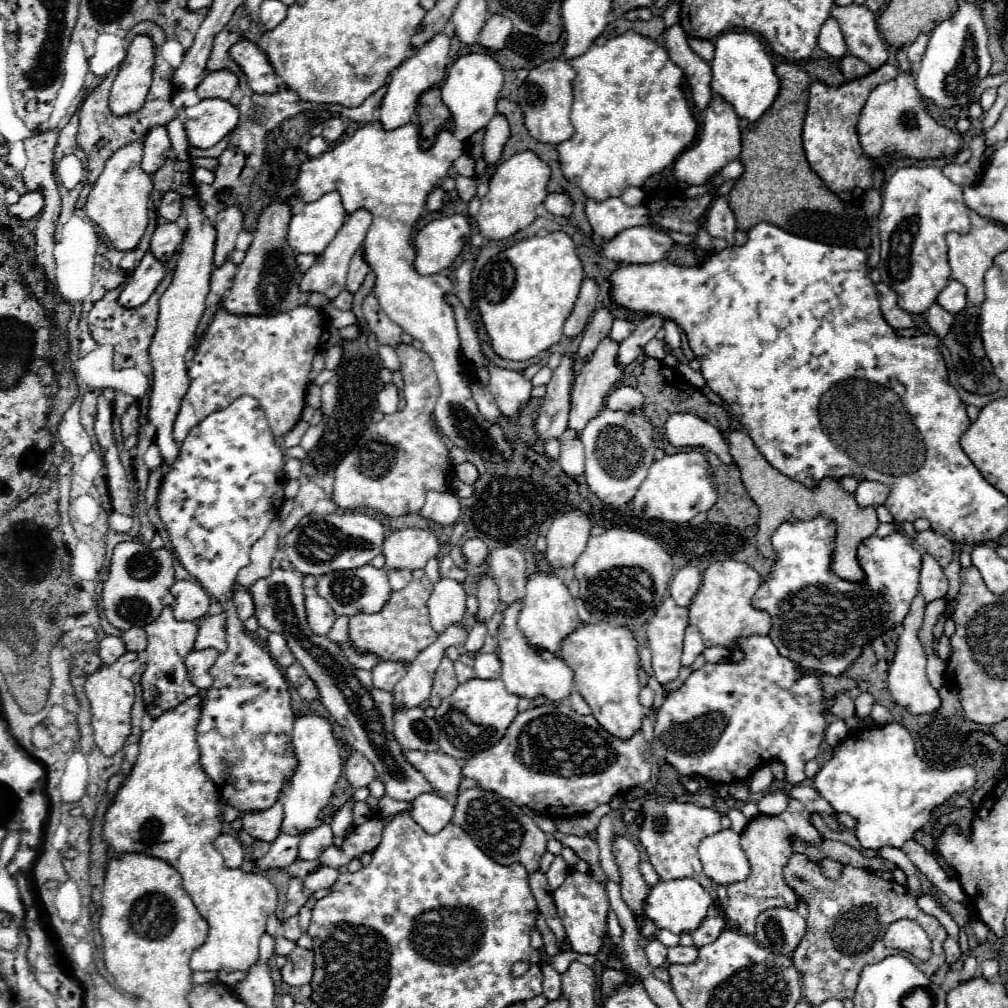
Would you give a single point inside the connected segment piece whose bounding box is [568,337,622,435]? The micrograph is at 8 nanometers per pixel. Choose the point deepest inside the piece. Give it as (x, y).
(592, 384)

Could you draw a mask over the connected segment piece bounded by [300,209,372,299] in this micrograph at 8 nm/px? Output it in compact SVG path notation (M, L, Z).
M360 209L360 211L352 213L344 221L344 225L336 233L336 237L330 241L330 245L324 249L324 253L318 257L318 261L304 273L304 277L300 281L300 291L304 291L304 293L322 293L328 299L334 299L346 287L346 273L348 273L350 259L360 249L360 243L364 241L364 235L366 235L370 225L372 225L372 215L368 215L368 211Z

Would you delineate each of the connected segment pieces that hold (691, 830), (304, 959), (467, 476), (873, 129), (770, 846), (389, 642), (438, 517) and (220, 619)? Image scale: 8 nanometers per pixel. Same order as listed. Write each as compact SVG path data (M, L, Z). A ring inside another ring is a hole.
M642 801L642 823L638 827L638 841L644 847L648 861L660 879L696 879L712 899L716 899L716 885L702 871L698 859L698 845L704 837L720 831L720 813L708 807L698 807L694 803L676 801Z
M294 947L292 953L288 953L288 957L286 957L286 965L282 967L282 979L290 987L302 987L302 985L310 983L312 971L314 971L312 951Z
M460 463L454 467L454 473L456 473L456 479L462 481L462 483L468 483L468 485L474 485L476 479L478 479L478 471L472 463Z
M900 71L898 77L878 85L870 93L858 121L858 135L870 157L908 155L916 159L936 159L940 155L954 155L964 145L962 135L958 137L958 133L940 127L930 113L926 113L926 99L918 93L912 71Z
M790 799L788 807L784 813L776 817L766 817L760 815L752 819L744 833L742 833L742 849L752 865L752 873L746 881L742 883L732 883L728 885L728 907L724 909L726 917L736 921L740 931L754 935L756 929L756 915L768 907L792 907L796 909L796 893L792 889L786 889L786 881L782 875L782 869L788 865L788 859L792 855L790 849L790 837L796 835L806 843L820 843L822 837L810 823L810 813L804 809L804 805L798 799Z
M422 569L414 571L414 579L408 587L402 591L396 591L390 595L386 605L372 615L360 613L350 617L348 621L348 635L350 635L350 645L356 651L372 653L380 657L381 661L403 661L411 663L415 657L426 647L436 641L438 633L432 631L430 627L430 617L428 617L428 595L432 593L432 583L428 581L426 573Z
M428 491L426 503L420 509L420 517L440 525L454 525L458 521L458 515L460 515L460 503L452 491L446 493Z
M206 613L200 619L196 619L198 625L198 635L194 641L194 649L216 649L220 653L226 651L226 615L224 613Z

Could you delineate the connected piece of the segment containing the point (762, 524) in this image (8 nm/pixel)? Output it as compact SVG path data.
M730 431L728 447L730 447L730 455L734 457L740 473L742 473L742 483L744 483L748 495L754 499L754 503L760 509L758 533L756 533L756 547L758 547L760 555L764 555L768 559L776 557L776 553L772 551L772 545L770 545L770 537L772 537L772 531L776 531L776 527L784 519L812 519L812 515L828 515L828 519L832 519L838 527L836 529L836 549L832 555L832 571L848 581L864 579L864 573L860 571L860 565L856 563L856 547L866 537L870 537L878 527L878 517L872 507L860 507L856 503L854 495L846 493L842 489L840 481L834 477L824 477L822 481L818 481L818 485L814 489L788 479L762 457L762 453L754 447L752 439L744 431Z

